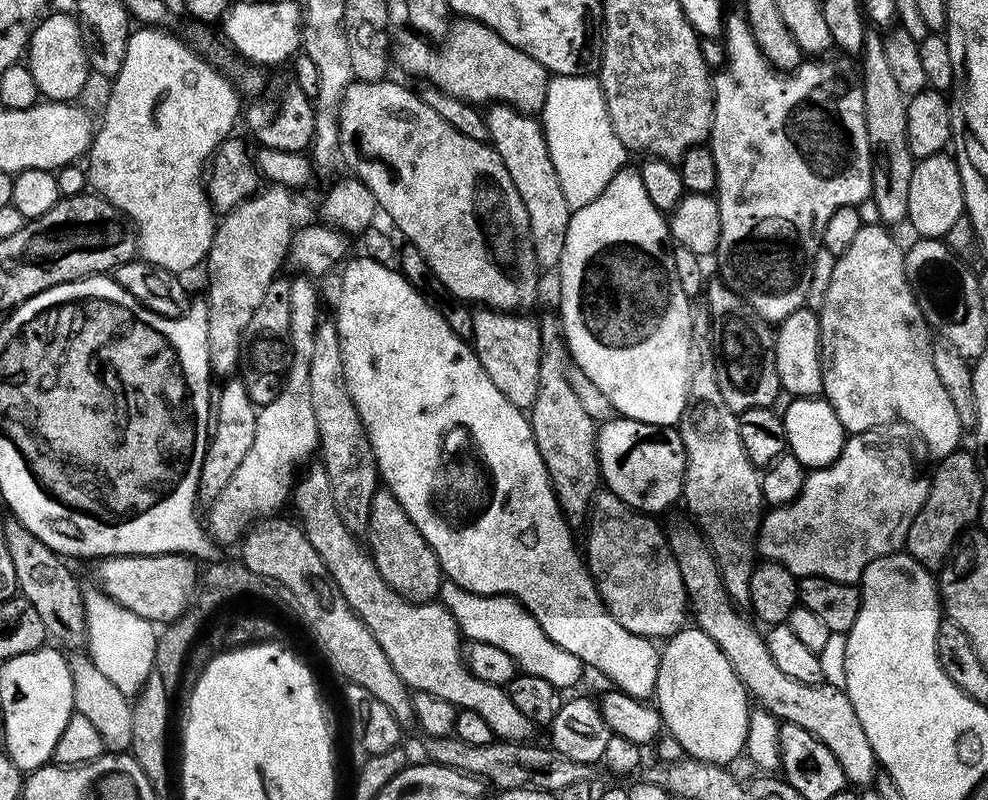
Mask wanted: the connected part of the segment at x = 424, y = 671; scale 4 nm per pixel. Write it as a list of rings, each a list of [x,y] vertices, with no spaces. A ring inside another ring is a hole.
[[[316,466],[316,468],[310,469],[304,477],[302,476],[295,481],[294,491],[290,497],[291,503],[293,505],[296,503],[297,514],[295,513],[295,515],[298,517],[298,523],[304,529],[306,538],[310,538],[310,546],[314,546],[314,550],[318,550],[318,554],[332,578],[332,583],[336,585],[342,598],[346,598],[346,602],[352,607],[357,618],[368,627],[370,634],[374,634],[378,646],[382,648],[382,654],[386,654],[386,658],[389,659],[395,673],[398,674],[405,686],[412,692],[434,694],[434,698],[442,698],[446,702],[450,702],[457,710],[461,708],[474,710],[474,714],[479,714],[486,722],[486,726],[490,726],[495,739],[517,742],[531,741],[534,726],[530,722],[530,718],[526,718],[526,714],[522,714],[514,707],[514,702],[510,702],[507,691],[499,684],[482,682],[482,678],[478,678],[473,672],[468,671],[462,651],[462,633],[458,622],[450,614],[450,610],[440,602],[411,604],[409,600],[401,598],[380,577],[365,545],[361,541],[359,544],[356,541],[359,539],[342,522],[342,518],[334,506],[330,478],[326,478],[323,467]]]

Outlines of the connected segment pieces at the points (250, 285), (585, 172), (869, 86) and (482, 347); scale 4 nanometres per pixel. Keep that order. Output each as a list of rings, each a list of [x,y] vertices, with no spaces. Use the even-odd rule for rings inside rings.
[[[268,186],[268,189],[257,191],[255,195],[244,199],[236,208],[223,213],[217,223],[216,234],[208,251],[206,269],[208,268],[208,363],[211,371],[223,378],[233,375],[242,360],[242,345],[245,343],[250,318],[258,310],[266,290],[270,290],[272,281],[277,279],[280,263],[285,263],[292,243],[292,196],[293,193],[283,186]]]
[[[560,88],[556,92],[555,89],[549,91],[542,109],[542,124],[546,129],[544,137],[550,158],[554,162],[554,170],[558,170],[562,194],[566,194],[566,202],[573,210],[597,200],[625,167],[624,144],[618,134],[614,134],[606,102],[593,92],[571,92],[568,88]]]
[[[874,28],[866,32],[863,50],[860,55],[862,62],[862,81],[864,117],[866,118],[867,138],[870,139],[873,152],[871,180],[871,203],[879,214],[879,221],[886,226],[901,224],[908,217],[910,179],[916,159],[909,150],[907,142],[907,108],[909,99],[892,77],[890,66],[887,65],[883,35]]]
[[[478,310],[473,313],[470,343],[494,386],[506,394],[512,405],[531,409],[538,394],[538,364],[542,358],[539,321],[526,314],[503,313],[499,310]]]

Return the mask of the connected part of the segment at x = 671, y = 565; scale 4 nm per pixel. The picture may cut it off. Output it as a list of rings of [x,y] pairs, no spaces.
[[[607,490],[597,491],[596,495],[592,497],[590,505],[590,523],[587,525],[588,528],[588,552],[586,551],[586,563],[589,572],[592,573],[593,580],[596,581],[596,589],[600,592],[600,596],[604,599],[604,604],[608,608],[608,613],[617,620],[617,622],[623,626],[627,632],[633,632],[635,636],[641,638],[667,638],[679,632],[681,628],[685,627],[686,624],[686,613],[689,611],[690,605],[688,597],[684,591],[684,583],[682,582],[682,574],[678,570],[678,562],[674,558],[672,548],[668,545],[668,537],[665,529],[660,529],[655,524],[651,515],[638,512],[635,508],[631,508],[626,502],[622,502],[622,498],[615,496],[613,492]]]

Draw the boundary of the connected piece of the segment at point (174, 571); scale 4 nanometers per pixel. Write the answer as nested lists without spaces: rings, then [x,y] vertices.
[[[183,554],[167,556],[110,556],[93,563],[93,585],[128,611],[156,626],[171,624],[190,607],[198,588],[198,568]]]

